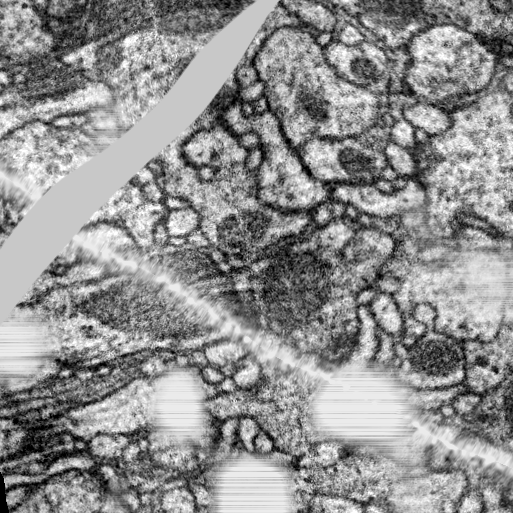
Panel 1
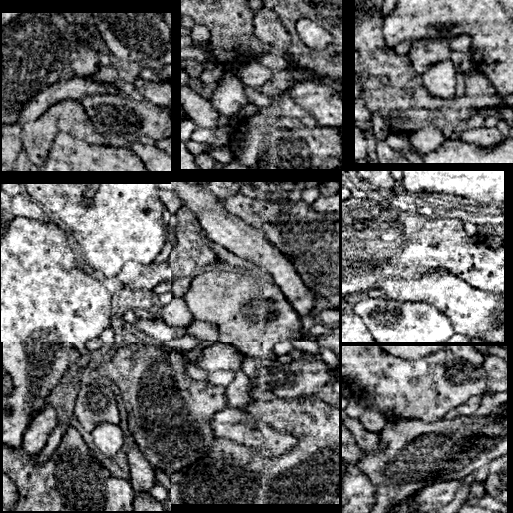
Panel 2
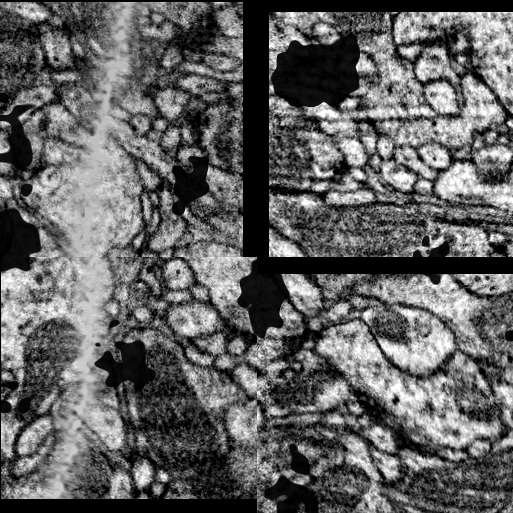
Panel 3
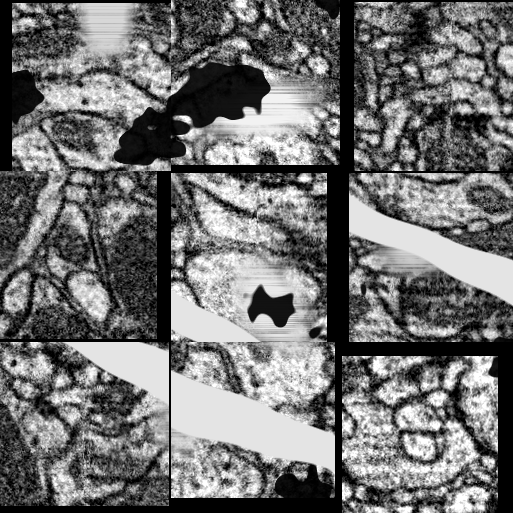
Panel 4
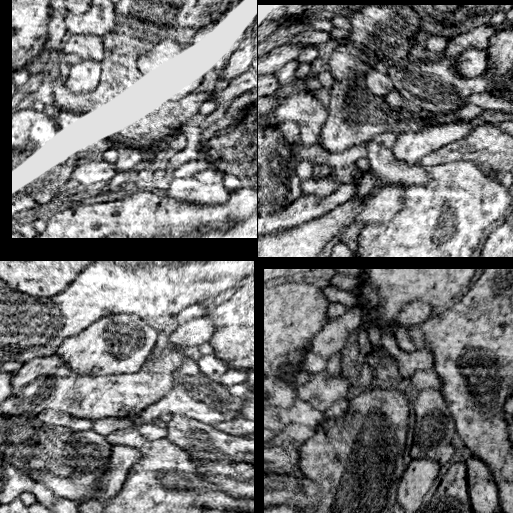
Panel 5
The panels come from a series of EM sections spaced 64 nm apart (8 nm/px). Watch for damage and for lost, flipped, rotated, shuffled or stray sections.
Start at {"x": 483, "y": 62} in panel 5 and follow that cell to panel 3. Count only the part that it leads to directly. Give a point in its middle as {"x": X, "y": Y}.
{"x": 59, "y": 53}

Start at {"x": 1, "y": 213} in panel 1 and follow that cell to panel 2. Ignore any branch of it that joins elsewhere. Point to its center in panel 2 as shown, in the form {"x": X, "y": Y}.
{"x": 501, "y": 377}

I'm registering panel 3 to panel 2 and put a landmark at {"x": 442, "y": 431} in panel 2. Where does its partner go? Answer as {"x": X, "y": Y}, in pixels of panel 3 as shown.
{"x": 457, "y": 474}

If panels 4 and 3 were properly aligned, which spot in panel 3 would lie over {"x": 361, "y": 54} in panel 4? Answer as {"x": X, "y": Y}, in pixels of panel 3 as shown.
{"x": 144, "y": 42}

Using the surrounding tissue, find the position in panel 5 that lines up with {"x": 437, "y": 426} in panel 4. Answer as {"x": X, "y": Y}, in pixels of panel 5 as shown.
{"x": 70, "y": 47}

